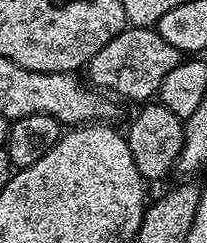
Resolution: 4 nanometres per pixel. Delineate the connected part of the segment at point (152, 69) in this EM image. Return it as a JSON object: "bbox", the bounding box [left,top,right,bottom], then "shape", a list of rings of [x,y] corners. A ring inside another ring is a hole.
{"bbox":[86,26,182,102],"shape":[[[126,26],[86,66],[86,80],[91,87],[105,93],[115,94],[121,101],[140,100],[148,102],[159,93],[162,86],[162,78],[174,70],[181,62],[182,54],[162,38],[162,34],[156,32],[155,27],[133,28]]]}

